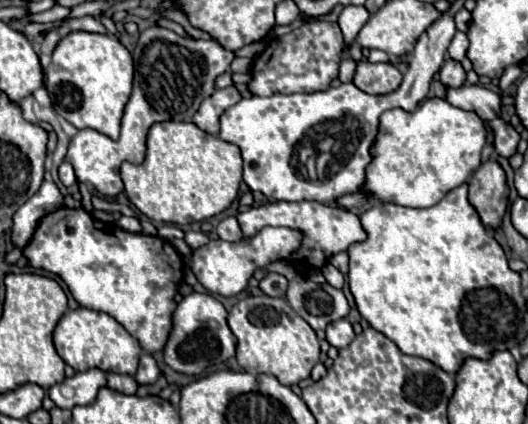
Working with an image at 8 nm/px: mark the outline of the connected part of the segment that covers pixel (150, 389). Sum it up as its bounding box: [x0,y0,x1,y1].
[138,371,168,395]

